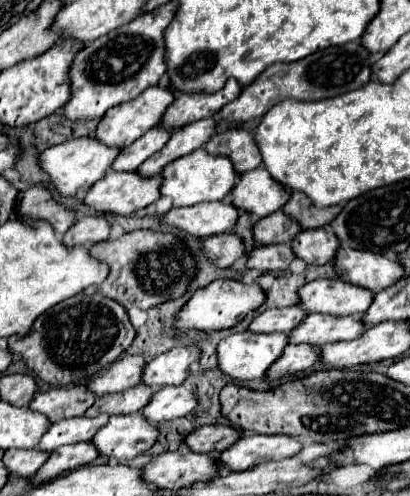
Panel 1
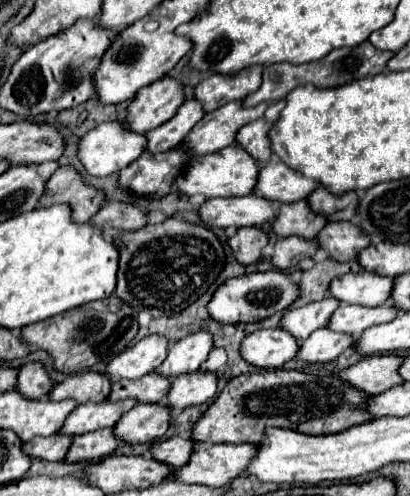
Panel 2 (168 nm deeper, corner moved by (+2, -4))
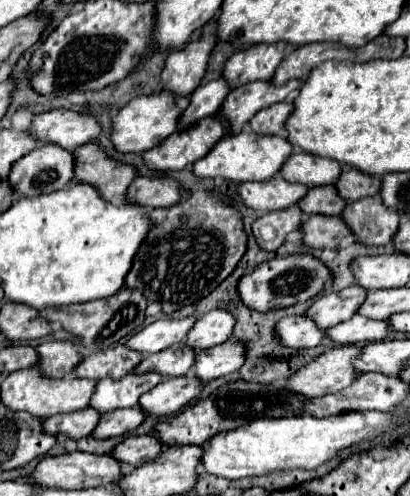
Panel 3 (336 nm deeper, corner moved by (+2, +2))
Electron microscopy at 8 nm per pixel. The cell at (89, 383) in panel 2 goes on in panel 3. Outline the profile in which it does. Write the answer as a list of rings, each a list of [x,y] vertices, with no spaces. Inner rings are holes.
[[[119,344],[115,348],[109,348],[105,352],[97,352],[87,356],[79,366],[77,366],[77,376],[81,378],[93,378],[93,380],[101,380],[101,378],[121,378],[123,374],[133,372],[139,362],[143,360],[143,356],[139,352],[129,350],[125,344]]]

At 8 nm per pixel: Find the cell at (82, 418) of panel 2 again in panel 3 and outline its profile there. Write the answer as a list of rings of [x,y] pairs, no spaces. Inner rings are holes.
[[[145,372],[145,374],[127,374],[119,380],[103,378],[97,382],[97,390],[91,398],[91,406],[101,414],[115,408],[131,408],[139,404],[141,394],[155,388],[163,376],[159,372]]]

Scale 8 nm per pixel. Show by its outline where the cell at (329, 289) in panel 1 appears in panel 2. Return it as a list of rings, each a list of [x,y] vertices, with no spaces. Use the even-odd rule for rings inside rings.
[[[355,272],[333,278],[329,294],[339,302],[357,304],[365,308],[383,306],[391,296],[391,278],[377,276],[371,272]]]

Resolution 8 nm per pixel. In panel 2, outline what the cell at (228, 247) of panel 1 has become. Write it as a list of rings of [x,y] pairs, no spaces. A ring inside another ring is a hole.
[[[239,228],[227,244],[239,264],[253,264],[259,260],[261,248],[267,244],[267,234],[257,228]]]

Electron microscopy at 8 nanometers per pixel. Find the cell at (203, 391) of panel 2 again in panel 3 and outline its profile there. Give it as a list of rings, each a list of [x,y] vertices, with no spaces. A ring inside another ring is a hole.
[[[227,340],[225,344],[213,346],[211,350],[197,352],[193,370],[201,382],[209,382],[213,378],[239,370],[243,362],[245,362],[245,344],[241,340]]]

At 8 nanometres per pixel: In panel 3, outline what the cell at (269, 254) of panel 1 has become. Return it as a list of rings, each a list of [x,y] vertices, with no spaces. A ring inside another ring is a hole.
[[[315,214],[303,222],[303,240],[311,248],[337,248],[341,238],[347,236],[351,230],[343,222],[341,216],[325,216]]]

